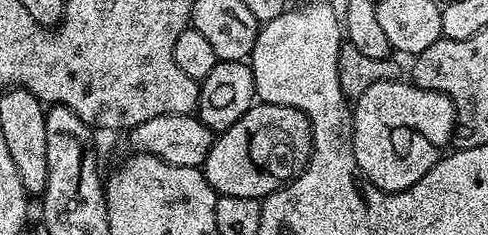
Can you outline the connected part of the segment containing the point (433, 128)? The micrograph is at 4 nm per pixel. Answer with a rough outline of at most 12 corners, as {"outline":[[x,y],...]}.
{"outline":[[393,79],[352,107],[362,178],[416,185],[454,137],[449,97]]}

